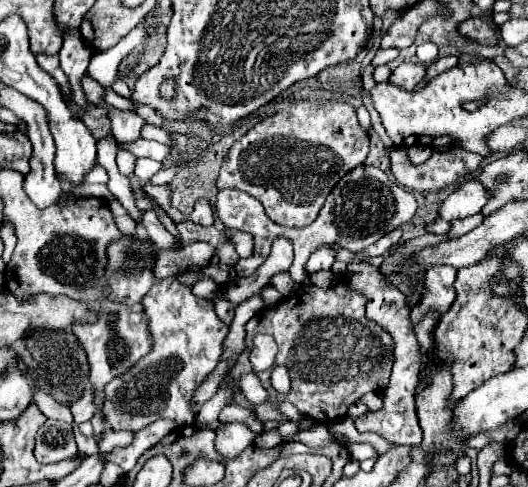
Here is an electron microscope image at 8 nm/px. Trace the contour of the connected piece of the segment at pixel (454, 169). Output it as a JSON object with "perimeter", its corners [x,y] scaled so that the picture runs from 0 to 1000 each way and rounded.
{"perimeter":[[[746,300],[739,304],[739,333],[742,333],[742,353],[750,361],[750,374],[780,386],[780,390],[837,390],[845,378],[877,374],[898,349],[909,341],[913,320],[886,308],[875,308],[871,300],[848,300],[848,304],[820,304],[818,320],[803,337],[780,337],[773,324],[773,304],[769,300]]]}

